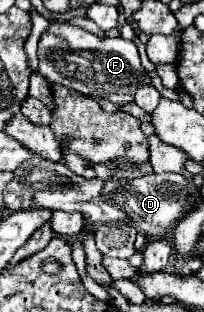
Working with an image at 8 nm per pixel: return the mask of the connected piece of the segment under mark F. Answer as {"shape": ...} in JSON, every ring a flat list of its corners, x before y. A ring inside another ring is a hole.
{"shape":[[50,22,38,42,38,72,48,84,60,84,72,88,84,96,100,98,106,94,136,94,140,84,150,84,150,78,140,66,140,54,136,44,122,38,98,40,94,34,80,26]]}

